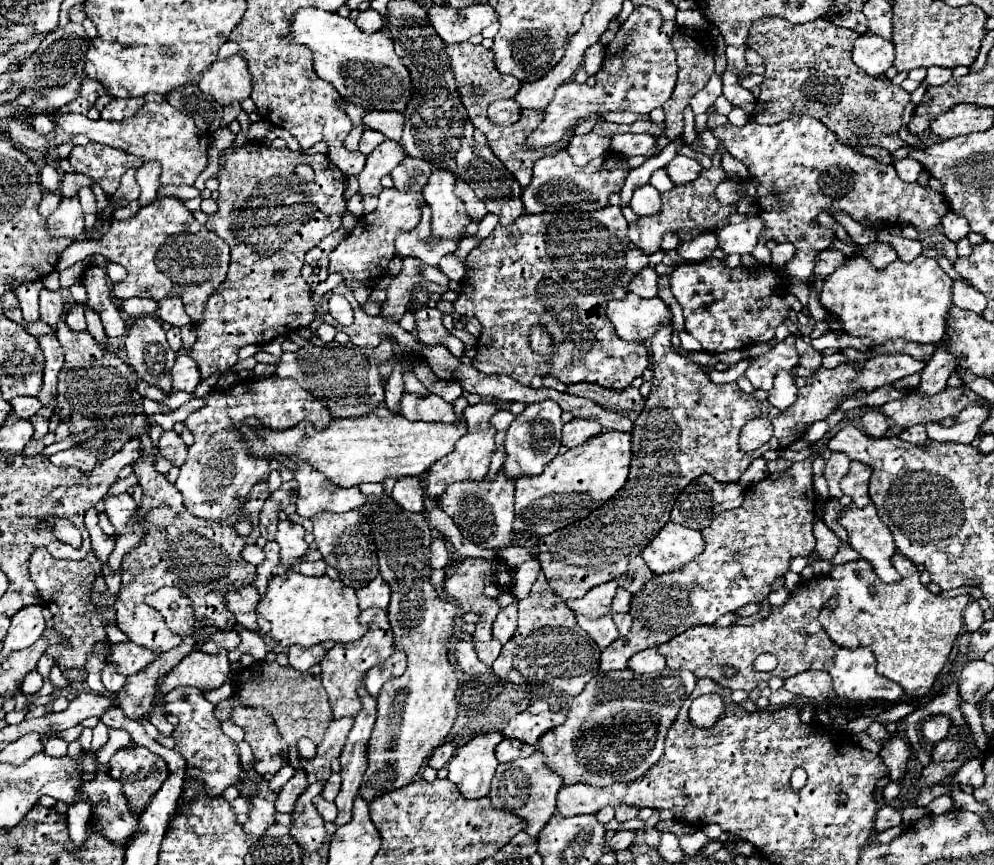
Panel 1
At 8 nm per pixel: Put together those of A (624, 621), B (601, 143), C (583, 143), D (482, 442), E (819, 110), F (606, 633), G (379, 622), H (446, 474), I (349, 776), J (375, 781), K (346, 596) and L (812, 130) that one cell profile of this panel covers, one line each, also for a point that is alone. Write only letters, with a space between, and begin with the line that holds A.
A
B C
D H
E
F
G
I
J
K
L

